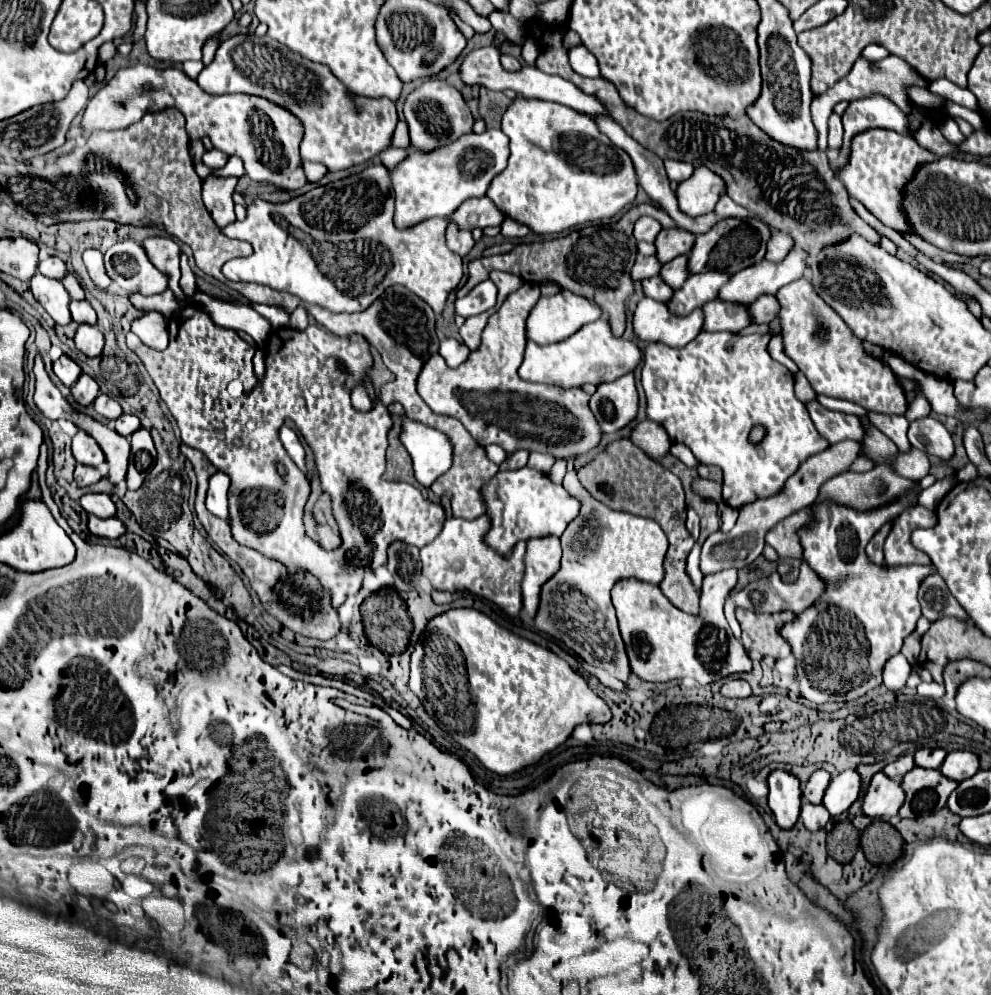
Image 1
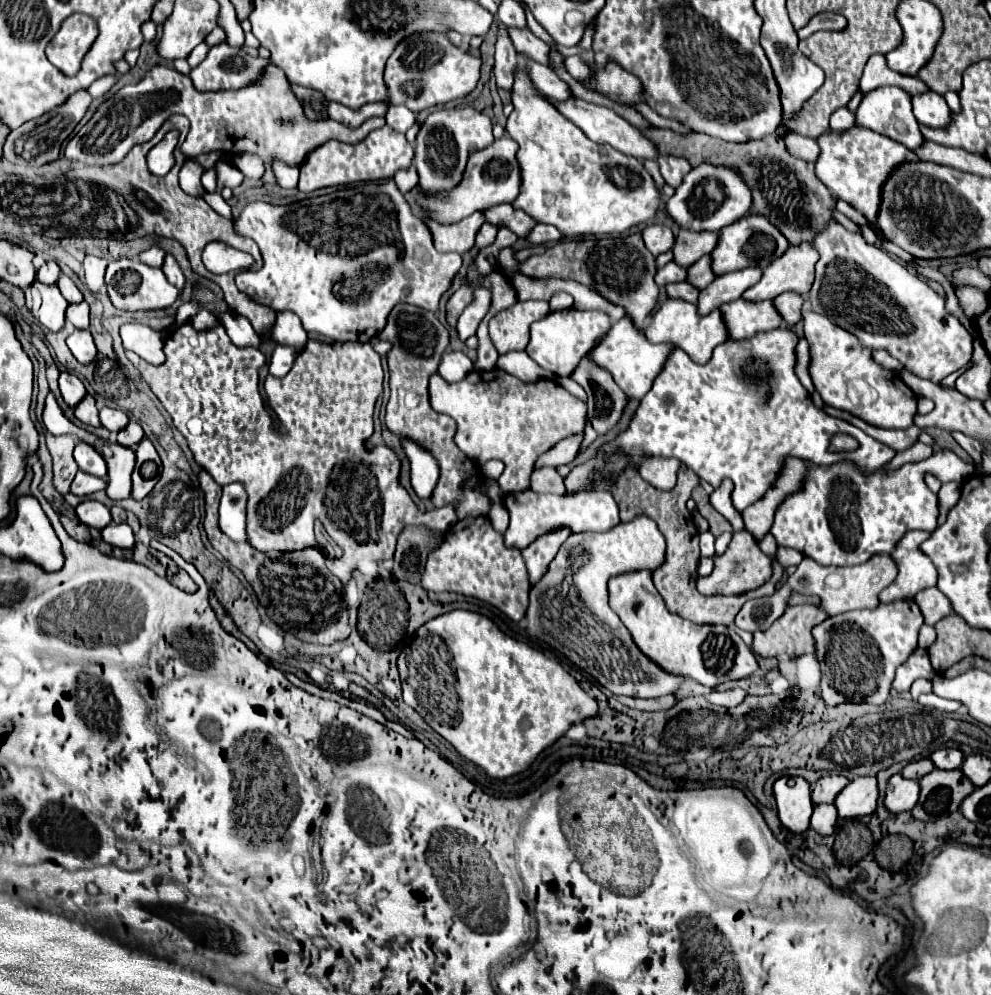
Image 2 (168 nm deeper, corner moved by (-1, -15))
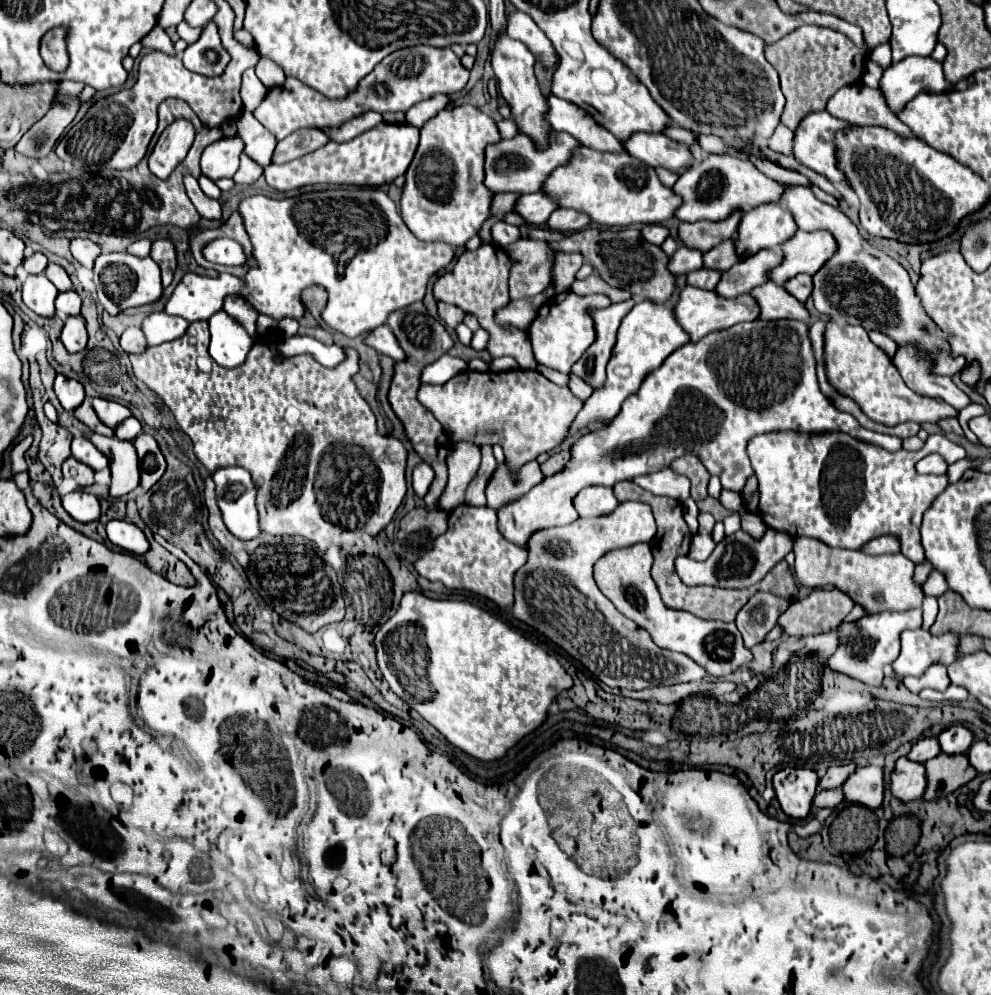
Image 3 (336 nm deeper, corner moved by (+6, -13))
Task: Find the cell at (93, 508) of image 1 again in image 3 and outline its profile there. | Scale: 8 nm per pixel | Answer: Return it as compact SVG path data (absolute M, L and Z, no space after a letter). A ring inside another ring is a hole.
M72 491L62 497L64 509L80 523L90 523L100 517L100 503L96 495L86 491Z

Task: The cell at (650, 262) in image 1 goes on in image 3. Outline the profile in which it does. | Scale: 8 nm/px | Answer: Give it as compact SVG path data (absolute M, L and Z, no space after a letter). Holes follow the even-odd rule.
M684 245L684 247L680 247L680 249L672 255L668 269L670 269L672 273L686 275L686 273L696 271L696 269L702 267L702 261L704 261L702 257L704 257L704 253L700 253L698 249L692 249L692 247L686 247L686 245Z

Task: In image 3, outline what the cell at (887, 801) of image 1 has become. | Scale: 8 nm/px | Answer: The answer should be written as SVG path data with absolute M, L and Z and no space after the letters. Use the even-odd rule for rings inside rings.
M900 757L896 769L892 773L892 795L900 801L914 801L924 795L924 763L910 761L908 757Z

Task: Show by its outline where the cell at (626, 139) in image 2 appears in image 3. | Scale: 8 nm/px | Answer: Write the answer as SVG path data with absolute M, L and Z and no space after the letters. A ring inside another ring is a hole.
M636 133L624 143L626 151L652 167L664 167L672 173L692 167L694 155L688 145L678 143L666 135Z

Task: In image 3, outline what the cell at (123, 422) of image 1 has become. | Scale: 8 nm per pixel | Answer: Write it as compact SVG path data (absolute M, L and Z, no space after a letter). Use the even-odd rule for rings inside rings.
M128 417L128 419L126 419L126 421L122 421L114 431L116 431L116 437L118 437L118 439L134 441L134 439L140 435L142 425L140 425L140 421L138 421L136 417Z

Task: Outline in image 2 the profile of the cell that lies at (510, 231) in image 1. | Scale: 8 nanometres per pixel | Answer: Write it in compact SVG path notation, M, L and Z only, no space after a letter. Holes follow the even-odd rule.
M535 225L531 229L531 235L527 235L527 241L531 245L545 245L545 243L551 243L551 241L557 241L561 237L561 233L551 227L551 225Z

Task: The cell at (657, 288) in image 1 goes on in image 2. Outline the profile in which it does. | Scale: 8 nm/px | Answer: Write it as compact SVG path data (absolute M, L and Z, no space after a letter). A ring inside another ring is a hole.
M671 283L665 287L665 293L669 299L683 299L689 303L695 303L697 295L699 295L699 291L695 287L691 287L689 283Z

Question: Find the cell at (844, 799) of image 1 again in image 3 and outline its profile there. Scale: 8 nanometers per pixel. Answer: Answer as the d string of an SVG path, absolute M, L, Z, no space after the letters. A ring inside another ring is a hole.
M866 765L858 767L842 787L846 801L860 803L864 807L876 809L884 799L884 767Z

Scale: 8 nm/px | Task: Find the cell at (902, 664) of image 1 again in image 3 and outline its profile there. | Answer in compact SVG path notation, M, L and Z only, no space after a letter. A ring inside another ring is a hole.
M916 629L902 633L902 651L892 667L898 677L918 677L932 663L952 665L960 661L960 657L960 635L946 633L934 637L928 629Z

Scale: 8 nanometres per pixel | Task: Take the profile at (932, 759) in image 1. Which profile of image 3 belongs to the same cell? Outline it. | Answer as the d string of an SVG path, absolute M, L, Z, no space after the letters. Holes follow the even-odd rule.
M952 725L944 729L938 739L940 739L940 747L944 753L958 755L958 753L968 753L974 741L974 733L964 725Z

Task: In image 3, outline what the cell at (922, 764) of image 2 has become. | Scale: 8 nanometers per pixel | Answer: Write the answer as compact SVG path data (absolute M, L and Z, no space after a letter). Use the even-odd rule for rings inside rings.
M924 737L920 741L916 741L912 745L912 751L908 753L908 757L912 761L920 761L920 763L926 763L928 759L936 757L940 753L940 743L938 743L938 737Z

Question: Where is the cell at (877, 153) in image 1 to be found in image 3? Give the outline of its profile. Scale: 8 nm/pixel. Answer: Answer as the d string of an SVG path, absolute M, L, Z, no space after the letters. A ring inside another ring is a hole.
M828 111L808 113L794 131L792 155L806 167L828 177L834 183L846 185L848 181L836 167L836 155L832 139L838 131L844 131L850 123L832 117Z

